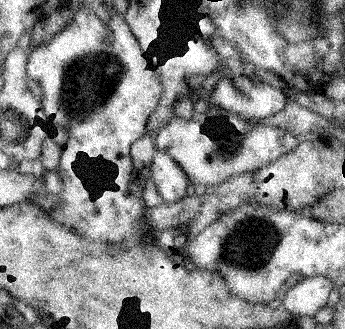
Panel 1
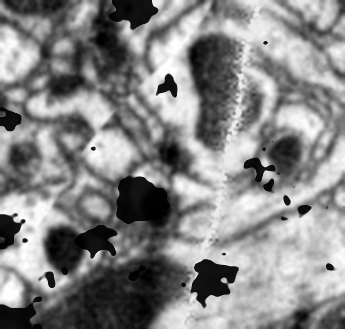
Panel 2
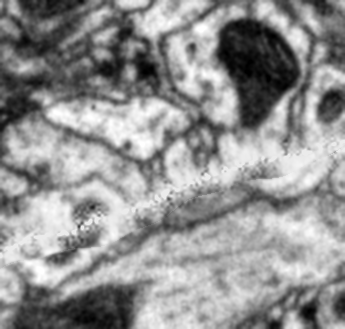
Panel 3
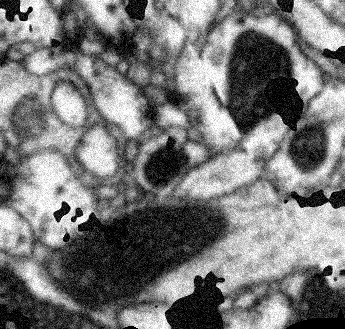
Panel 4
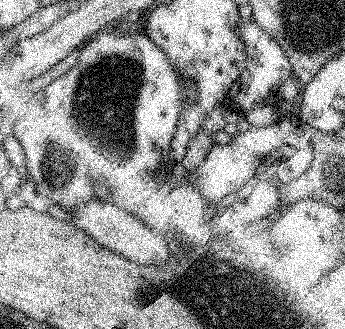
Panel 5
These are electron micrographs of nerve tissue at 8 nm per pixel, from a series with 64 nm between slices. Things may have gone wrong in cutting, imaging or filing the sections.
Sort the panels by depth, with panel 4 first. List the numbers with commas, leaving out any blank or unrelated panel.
4, 5, 2, 3, 1

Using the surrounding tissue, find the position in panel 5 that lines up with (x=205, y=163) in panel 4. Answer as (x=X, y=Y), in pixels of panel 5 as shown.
(x=147, y=223)

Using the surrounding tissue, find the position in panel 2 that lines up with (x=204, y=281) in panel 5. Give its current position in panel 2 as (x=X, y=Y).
(x=155, y=278)

